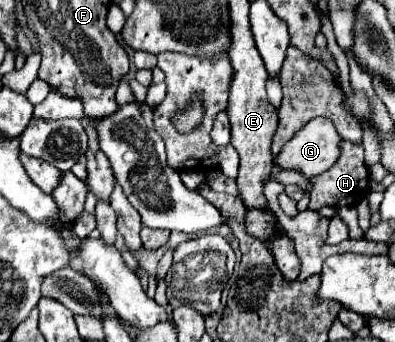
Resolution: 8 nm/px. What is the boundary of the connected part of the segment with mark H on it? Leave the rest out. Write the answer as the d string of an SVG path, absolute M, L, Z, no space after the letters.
M340 141L340 157L338 161L322 175L312 177L312 193L310 193L310 207L316 211L324 205L340 209L340 207L356 207L368 195L368 167L364 163L364 149L358 145L350 145L350 141Z

